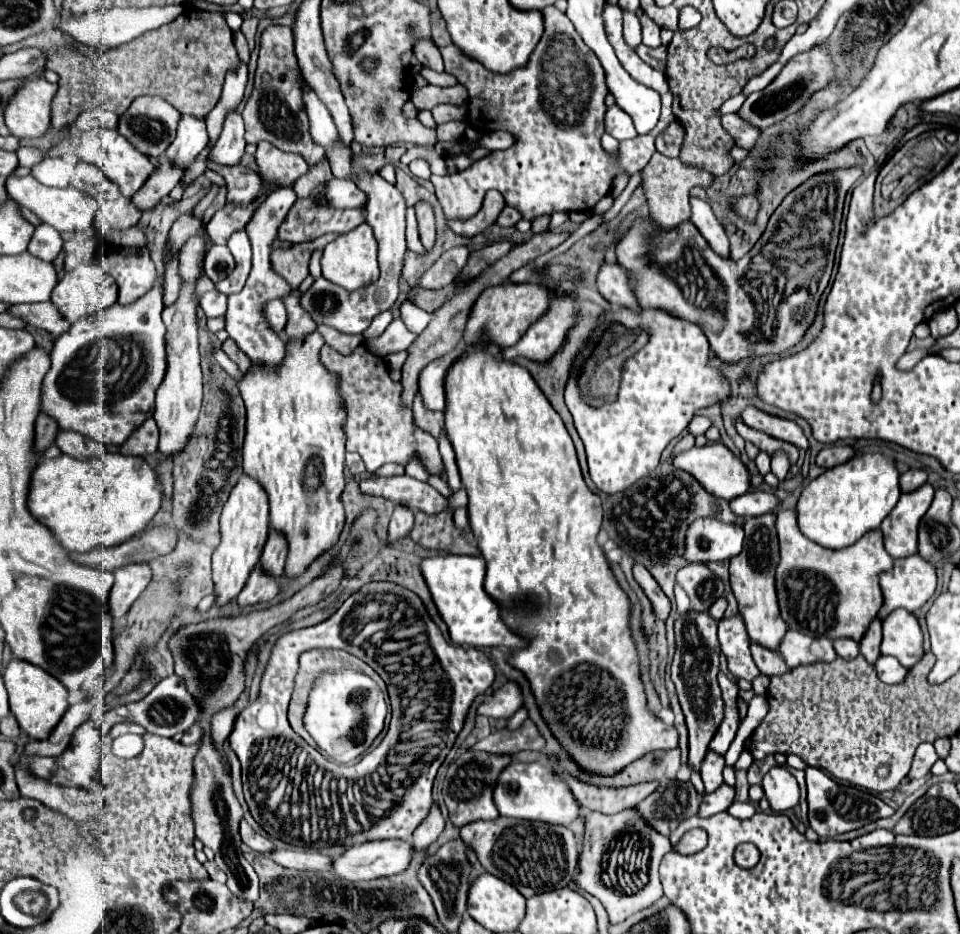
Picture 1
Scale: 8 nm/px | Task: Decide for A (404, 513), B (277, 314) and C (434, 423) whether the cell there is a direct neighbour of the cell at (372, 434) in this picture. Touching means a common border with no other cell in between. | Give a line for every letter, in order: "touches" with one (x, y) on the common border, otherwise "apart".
A: apart
B: apart
C: touches (419, 426)

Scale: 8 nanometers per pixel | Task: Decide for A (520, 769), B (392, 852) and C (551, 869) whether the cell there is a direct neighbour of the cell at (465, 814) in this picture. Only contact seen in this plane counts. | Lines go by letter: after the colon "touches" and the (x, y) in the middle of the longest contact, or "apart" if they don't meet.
A: touches (495, 785)
B: apart
C: touches (479, 819)

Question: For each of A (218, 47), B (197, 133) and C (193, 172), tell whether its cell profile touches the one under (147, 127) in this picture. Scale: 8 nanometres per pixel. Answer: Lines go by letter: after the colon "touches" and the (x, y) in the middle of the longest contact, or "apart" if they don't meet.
A: touches (153, 95)
B: touches (174, 139)
C: apart

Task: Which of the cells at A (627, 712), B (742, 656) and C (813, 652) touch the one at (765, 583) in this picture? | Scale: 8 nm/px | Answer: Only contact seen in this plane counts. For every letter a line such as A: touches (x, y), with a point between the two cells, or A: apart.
A: apart
B: touches (744, 625)
C: touches (781, 640)

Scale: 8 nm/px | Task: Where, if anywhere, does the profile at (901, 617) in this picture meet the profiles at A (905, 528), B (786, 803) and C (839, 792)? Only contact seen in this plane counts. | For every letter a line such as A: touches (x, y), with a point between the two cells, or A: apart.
A: apart
B: apart
C: apart

